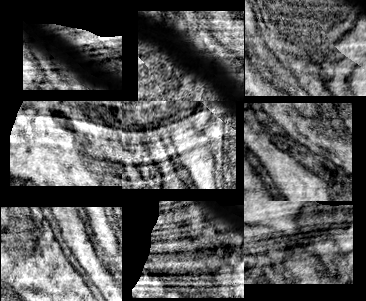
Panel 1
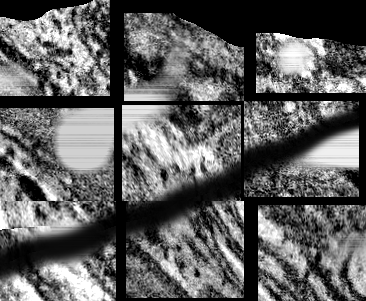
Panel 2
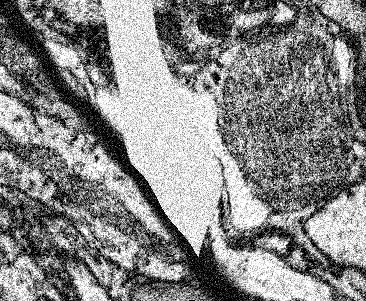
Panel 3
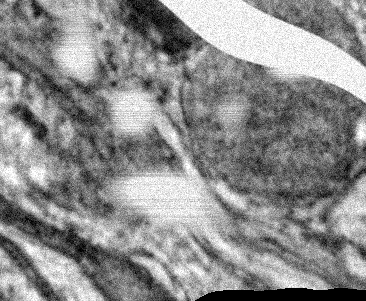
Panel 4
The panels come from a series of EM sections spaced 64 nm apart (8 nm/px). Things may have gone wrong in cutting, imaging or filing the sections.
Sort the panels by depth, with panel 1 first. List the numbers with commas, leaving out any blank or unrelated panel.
1, 4, 2, 3

